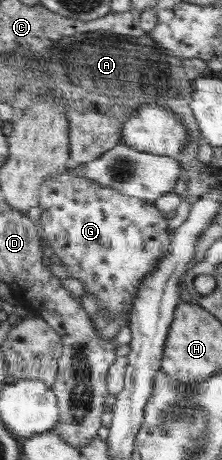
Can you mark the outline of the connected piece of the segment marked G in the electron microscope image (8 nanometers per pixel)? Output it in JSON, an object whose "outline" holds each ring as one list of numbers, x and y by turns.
{"outline":[[70,165,68,169,64,170,64,172,58,173,58,175,54,174,52,176,48,176,48,178,44,178,42,180,42,186,40,186,40,219,36,222,38,227,42,231,42,240,44,245,50,246,50,249,56,253,56,255,62,261,68,275,72,279,77,279,84,285,85,293,88,295,92,295,94,299,96,299,96,303,98,304,98,313,100,315,104,315,106,317,106,321,114,321,114,319,122,319,122,317,130,317,130,313,132,311,132,301,136,299,136,295,138,295,138,287,140,287,140,283,145,278,148,278,154,270,156,270,156,265,170,253,170,243,172,243,172,237,174,237,174,229,170,229,170,219,164,216,164,212,162,210,158,210,156,208,156,204,154,202,148,202,146,200,141,200,136,197,128,197,126,195,122,195,116,190,110,188,110,186,102,186,96,181,90,180,90,178,80,178,80,176,73,175,74,174,74,165]]}

